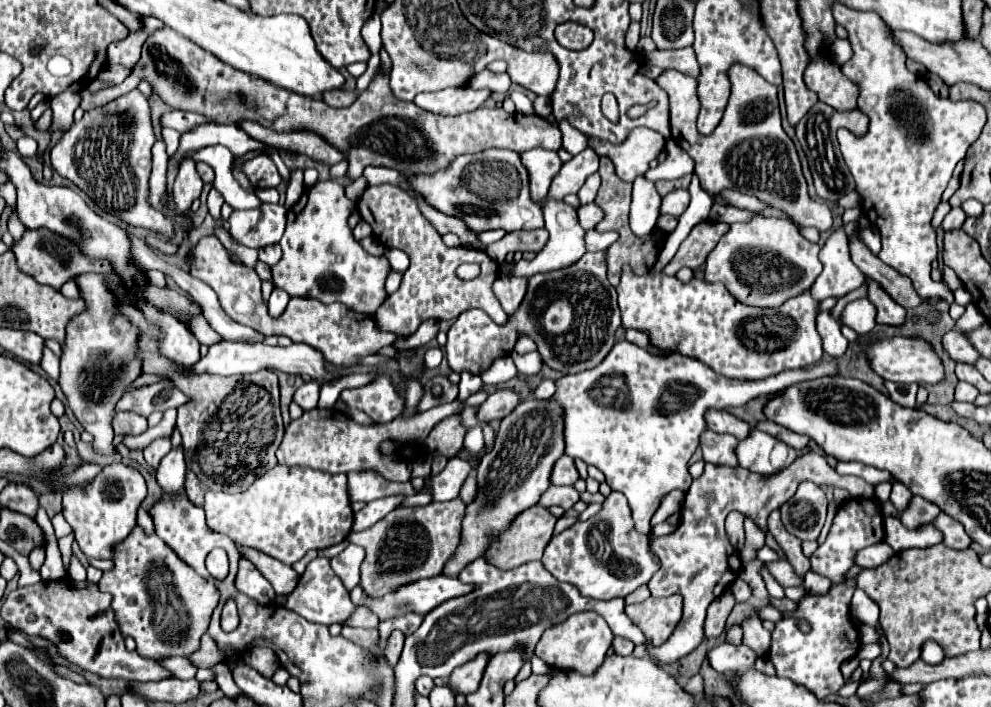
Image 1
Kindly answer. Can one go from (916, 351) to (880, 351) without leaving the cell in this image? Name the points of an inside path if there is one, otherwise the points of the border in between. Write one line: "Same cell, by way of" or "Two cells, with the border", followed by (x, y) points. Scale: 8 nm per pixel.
Same cell, by way of (900, 361)

